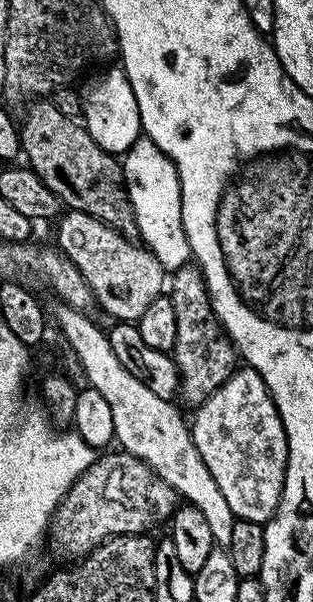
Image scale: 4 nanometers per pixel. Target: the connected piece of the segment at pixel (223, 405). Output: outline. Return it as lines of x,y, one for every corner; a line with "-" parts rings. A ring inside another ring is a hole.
239,366
233,375
209,395
197,408
190,427
193,439
208,473
220,485
228,509
235,519
247,519
265,525
274,516
282,496
286,476
288,441
280,413
260,373

